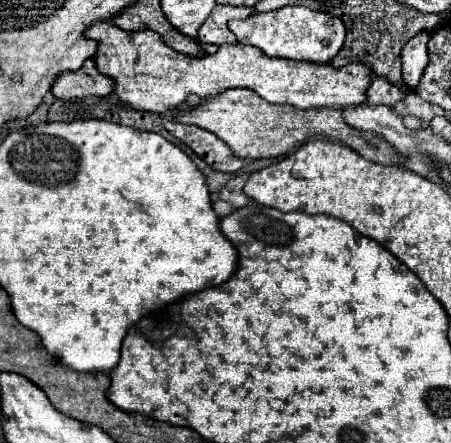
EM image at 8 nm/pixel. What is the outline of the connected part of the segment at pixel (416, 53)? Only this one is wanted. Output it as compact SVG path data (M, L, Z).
M422 32L418 36L414 36L410 42L404 44L402 48L402 78L404 84L410 90L416 90L420 78L422 78L422 70L426 70L428 66L428 54L426 54L426 42L428 42L430 34Z

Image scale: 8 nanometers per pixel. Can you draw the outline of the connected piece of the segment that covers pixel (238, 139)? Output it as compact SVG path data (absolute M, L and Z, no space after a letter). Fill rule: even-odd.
M232 88L222 92L218 98L210 102L202 102L196 110L186 110L184 114L176 116L178 122L196 124L204 130L210 130L220 140L224 140L230 150L238 158L276 158L282 154L292 152L296 146L304 144L310 138L328 138L340 144L346 144L360 152L366 160L376 164L392 166L404 164L404 156L396 154L380 134L372 134L368 130L356 130L344 122L344 114L338 108L320 108L320 110L296 110L292 106L276 106L264 102L256 92L248 88Z

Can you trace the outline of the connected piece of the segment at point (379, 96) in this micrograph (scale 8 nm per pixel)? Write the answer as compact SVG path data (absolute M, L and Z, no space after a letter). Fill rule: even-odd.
M374 78L366 92L366 102L370 106L376 106L376 104L394 106L402 98L404 98L404 92L398 86L390 84L388 80L382 80L382 78Z

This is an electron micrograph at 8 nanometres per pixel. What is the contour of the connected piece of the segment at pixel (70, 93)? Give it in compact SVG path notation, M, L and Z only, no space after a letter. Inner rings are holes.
M86 60L76 72L64 72L56 78L52 94L56 98L84 98L84 96L106 96L114 90L114 80L106 78L96 70L94 60Z

